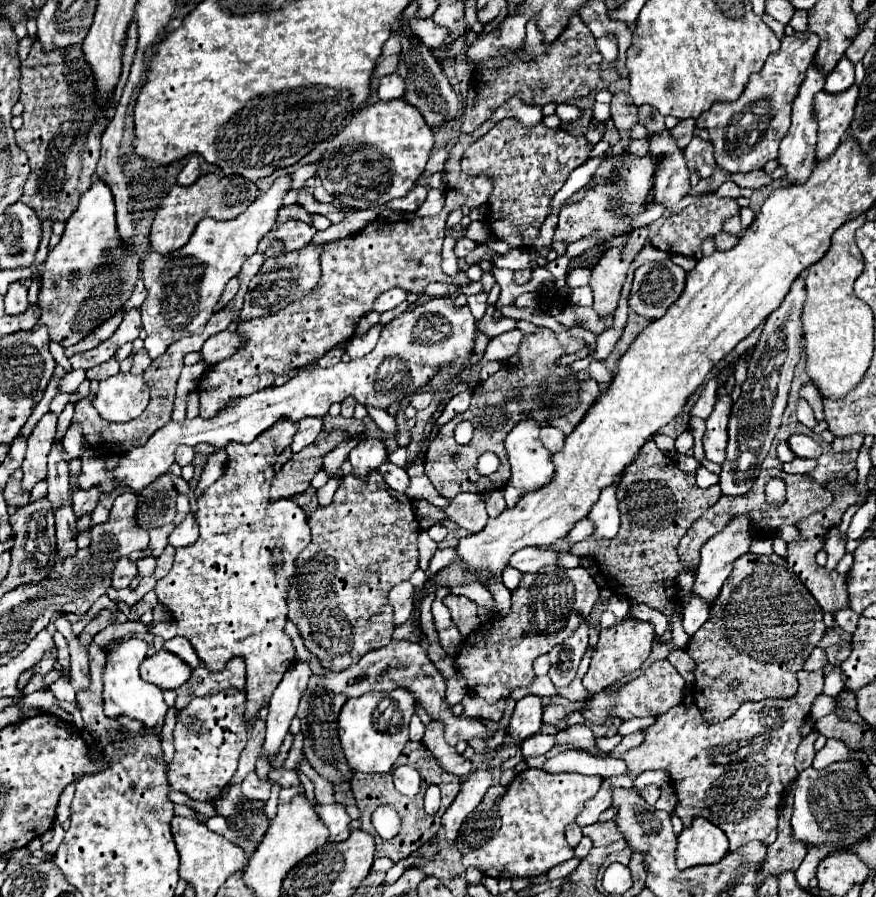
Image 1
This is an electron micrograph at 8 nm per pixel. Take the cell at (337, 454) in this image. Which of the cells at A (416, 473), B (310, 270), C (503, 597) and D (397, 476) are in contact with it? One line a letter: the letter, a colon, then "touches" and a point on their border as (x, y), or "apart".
A: apart
B: apart
C: apart
D: apart

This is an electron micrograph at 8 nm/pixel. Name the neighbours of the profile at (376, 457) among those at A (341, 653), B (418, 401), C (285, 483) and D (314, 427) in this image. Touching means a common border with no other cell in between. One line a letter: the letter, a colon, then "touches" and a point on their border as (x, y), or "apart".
A: touches (361, 478)
B: apart
C: apart
D: apart

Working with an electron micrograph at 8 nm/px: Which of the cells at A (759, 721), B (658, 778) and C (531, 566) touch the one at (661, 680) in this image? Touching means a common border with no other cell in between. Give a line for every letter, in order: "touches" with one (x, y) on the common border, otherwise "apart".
A: touches (668, 709)
B: apart
C: apart

